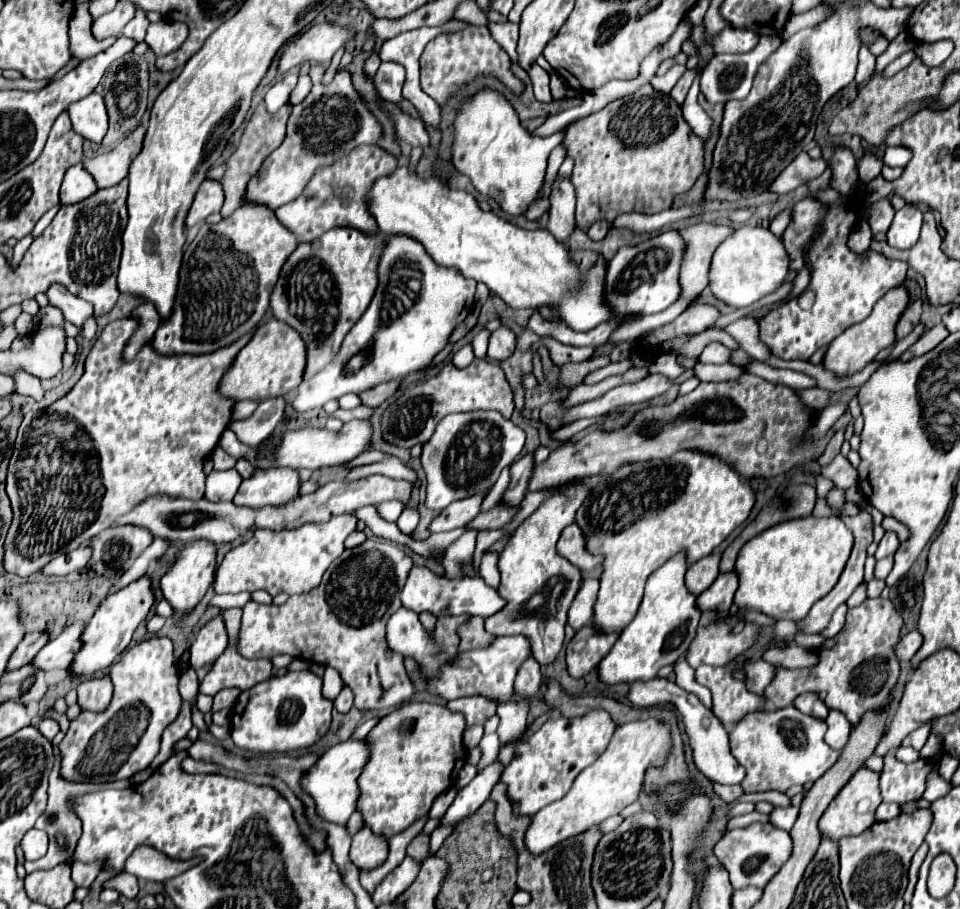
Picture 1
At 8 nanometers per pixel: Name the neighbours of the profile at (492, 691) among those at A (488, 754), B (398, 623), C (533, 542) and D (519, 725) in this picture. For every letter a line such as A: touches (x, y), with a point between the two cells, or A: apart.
A: apart
B: touches (440, 669)
C: touches (506, 635)
D: touches (508, 701)

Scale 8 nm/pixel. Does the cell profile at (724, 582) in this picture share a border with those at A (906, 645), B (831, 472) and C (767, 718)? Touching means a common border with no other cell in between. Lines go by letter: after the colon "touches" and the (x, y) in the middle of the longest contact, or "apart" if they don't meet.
A: apart
B: apart
C: apart

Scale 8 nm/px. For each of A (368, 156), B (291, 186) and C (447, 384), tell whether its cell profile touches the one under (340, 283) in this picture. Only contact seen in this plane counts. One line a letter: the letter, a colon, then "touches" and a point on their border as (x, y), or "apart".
A: touches (341, 226)
B: apart
C: apart

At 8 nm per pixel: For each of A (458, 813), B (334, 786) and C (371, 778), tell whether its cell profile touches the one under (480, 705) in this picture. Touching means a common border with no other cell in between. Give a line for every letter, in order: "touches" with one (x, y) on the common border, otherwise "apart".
A: apart
B: apart
C: touches (458, 712)

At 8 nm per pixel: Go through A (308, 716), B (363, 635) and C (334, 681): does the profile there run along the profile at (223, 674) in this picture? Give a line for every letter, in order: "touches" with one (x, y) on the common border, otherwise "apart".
A: touches (260, 683)
B: touches (248, 657)
C: apart

